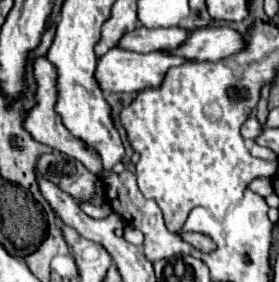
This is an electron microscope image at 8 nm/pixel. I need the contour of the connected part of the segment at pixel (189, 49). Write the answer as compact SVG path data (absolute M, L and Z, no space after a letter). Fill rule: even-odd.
M218 26L192 32L192 36L178 50L172 50L172 54L194 62L200 60L216 62L236 52L242 52L244 48L246 48L246 34L240 34L230 26Z

